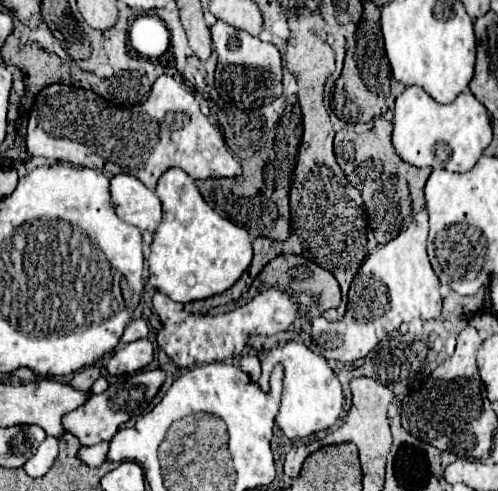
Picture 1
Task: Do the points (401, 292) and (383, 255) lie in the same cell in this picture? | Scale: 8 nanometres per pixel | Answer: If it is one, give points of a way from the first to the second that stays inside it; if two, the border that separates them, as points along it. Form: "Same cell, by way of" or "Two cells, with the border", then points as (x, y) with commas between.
Same cell, by way of (393, 273)

